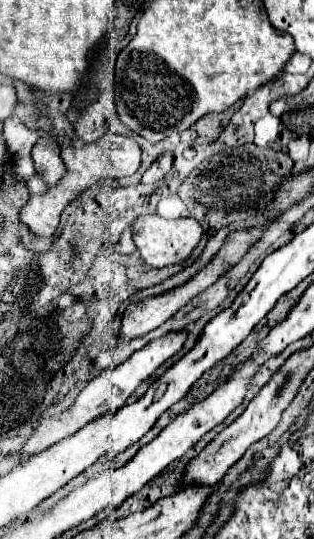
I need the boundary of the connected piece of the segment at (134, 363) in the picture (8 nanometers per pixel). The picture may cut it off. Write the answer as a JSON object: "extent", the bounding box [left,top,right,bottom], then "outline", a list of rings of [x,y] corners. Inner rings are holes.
{"extent":[22,329,188,455],"outline":[[[188,329],[166,333],[164,337],[154,339],[154,341],[150,341],[148,345],[144,345],[144,347],[142,347],[140,351],[136,351],[126,363],[122,363],[122,365],[118,365],[118,367],[114,367],[114,369],[102,371],[98,377],[90,379],[90,381],[86,383],[86,387],[80,391],[80,395],[76,397],[74,405],[72,405],[66,413],[54,415],[54,417],[50,417],[50,419],[42,419],[40,427],[34,431],[34,435],[32,435],[32,437],[26,441],[26,445],[22,447],[22,453],[24,453],[24,455],[40,453],[40,451],[52,447],[54,443],[66,439],[68,435],[74,435],[80,427],[88,425],[90,421],[98,419],[100,415],[104,415],[104,413],[116,413],[116,411],[126,403],[126,399],[138,389],[138,385],[140,385],[142,381],[146,381],[162,363],[166,363],[172,355],[176,355],[176,353],[182,349],[186,337],[188,337]]]}

